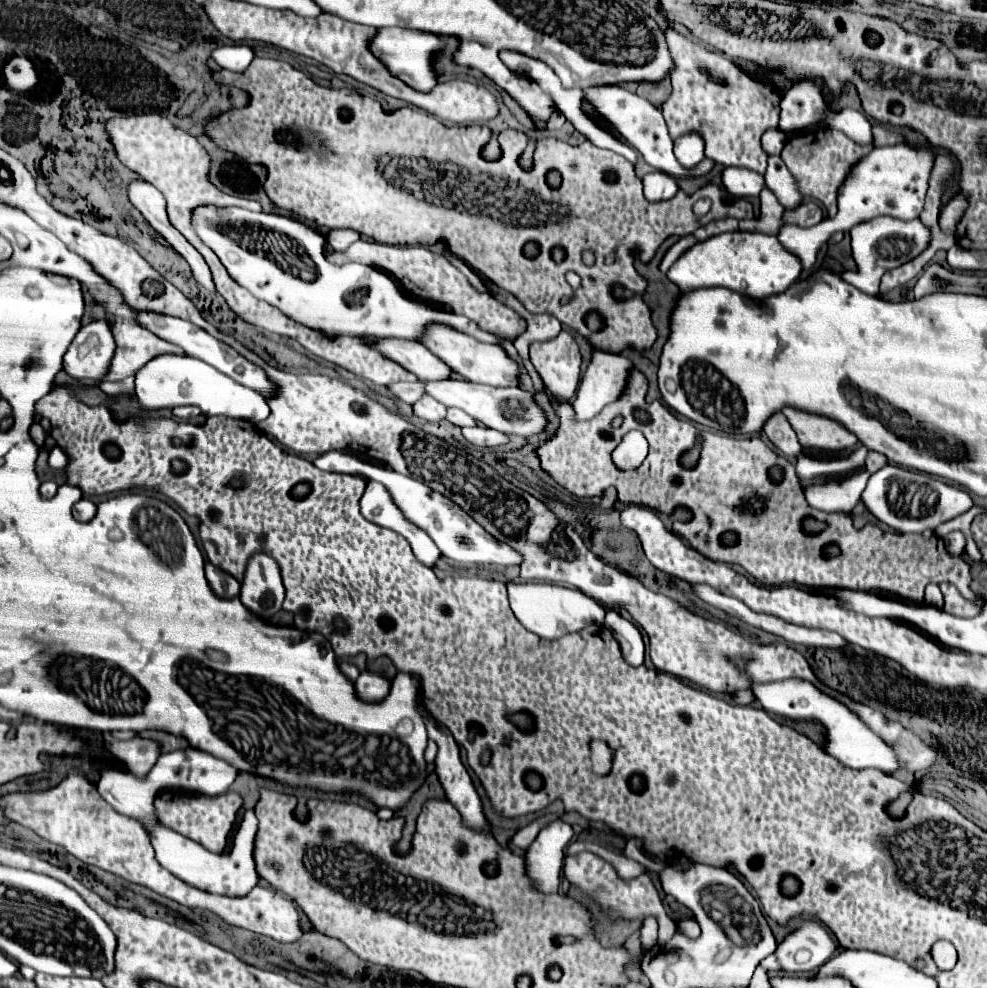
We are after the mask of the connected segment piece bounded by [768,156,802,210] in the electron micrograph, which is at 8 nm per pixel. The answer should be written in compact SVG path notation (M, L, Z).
M770 158L770 190L780 200L786 210L796 210L802 204L802 194L796 190L796 180L788 172L786 164L780 158Z

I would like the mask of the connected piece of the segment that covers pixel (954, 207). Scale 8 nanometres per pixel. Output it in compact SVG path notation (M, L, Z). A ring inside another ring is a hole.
M964 196L952 198L952 200L943 207L939 214L938 223L944 233L955 235L956 220L962 216L964 208L966 208Z

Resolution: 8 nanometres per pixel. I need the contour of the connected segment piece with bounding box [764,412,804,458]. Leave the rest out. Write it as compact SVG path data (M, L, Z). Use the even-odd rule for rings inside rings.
M782 412L774 414L774 416L766 422L764 432L766 432L766 436L770 438L770 442L772 442L778 450L782 450L786 456L798 458L798 456L804 452L804 450L800 448L800 442L798 442L798 438L796 438L792 426L788 424L788 420L784 418Z

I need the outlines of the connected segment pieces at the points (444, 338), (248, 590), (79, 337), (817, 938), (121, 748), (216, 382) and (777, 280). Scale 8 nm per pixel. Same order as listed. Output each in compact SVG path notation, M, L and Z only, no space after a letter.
M426 324L424 332L418 340L424 344L434 356L440 356L448 368L452 368L454 374L462 376L468 382L478 382L478 384L488 384L488 386L516 386L518 384L518 364L506 356L502 348L496 348L496 344L484 344L478 342L476 338L456 332L454 328L448 328L446 324Z
M266 554L252 556L242 580L240 600L254 616L260 618L272 618L280 610L284 586L274 558Z
M94 320L82 326L72 340L64 356L64 366L68 366L68 374L76 380L90 378L102 382L110 368L114 352L116 342L110 324L106 320Z
M814 918L802 920L800 928L784 936L776 948L776 958L786 972L812 972L820 968L836 950L828 930Z
M104 734L106 748L126 764L136 776L146 776L150 768L156 764L160 752L160 744L156 740L134 736L132 740L114 740L110 734Z
M160 354L146 362L136 372L136 396L142 408L158 410L158 408L174 408L174 406L198 406L208 416L230 416L238 420L248 420L258 424L268 418L270 408L258 392L234 382L226 374L218 372L210 364L192 358L192 356L178 356L178 354Z
M724 232L688 248L668 270L668 278L682 290L722 286L750 298L766 298L784 292L802 274L800 258L782 248L776 236L762 232Z

